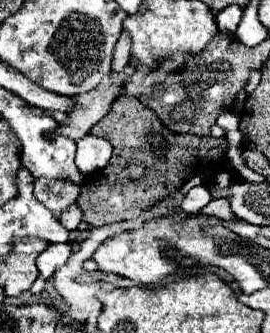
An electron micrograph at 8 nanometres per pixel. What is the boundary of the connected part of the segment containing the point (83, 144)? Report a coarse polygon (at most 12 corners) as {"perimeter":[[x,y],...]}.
{"perimeter":[[101,136],[77,142],[75,164],[83,174],[101,170],[111,144]]}

